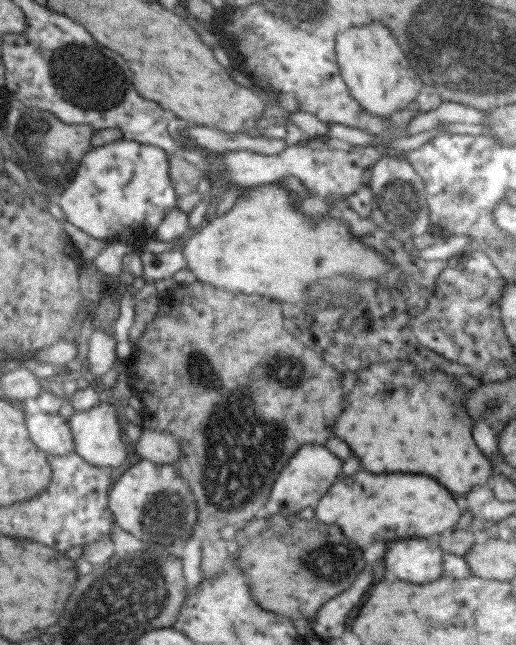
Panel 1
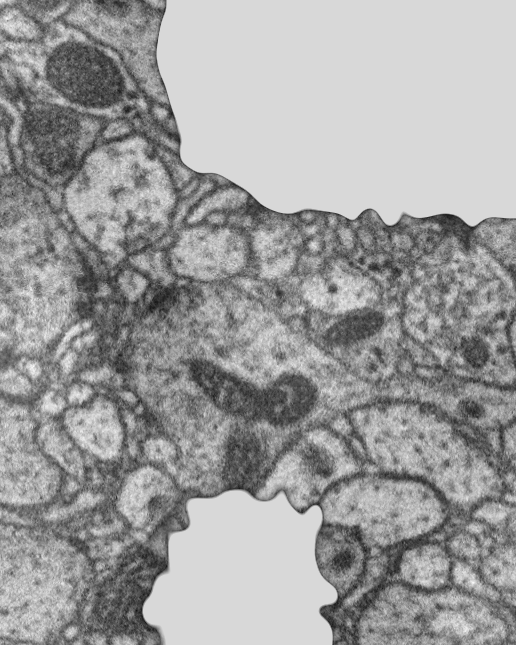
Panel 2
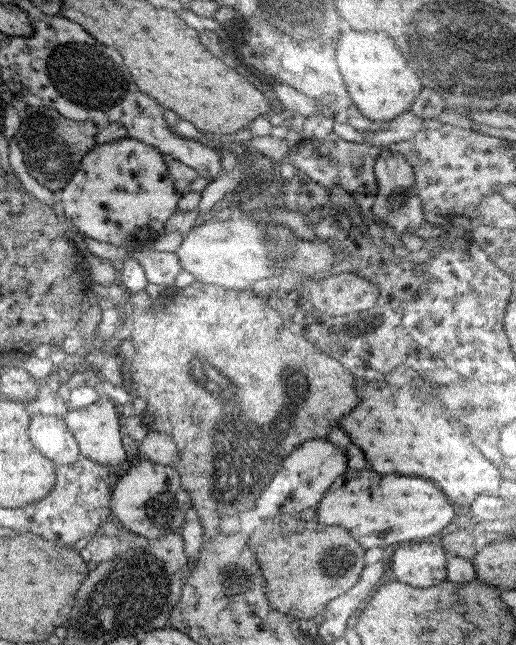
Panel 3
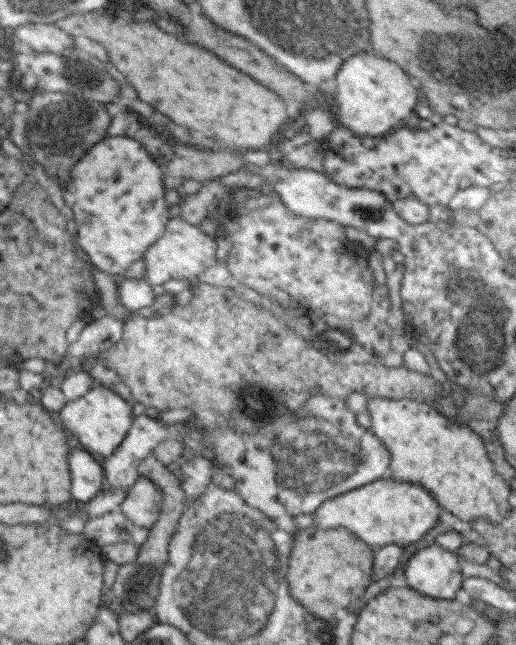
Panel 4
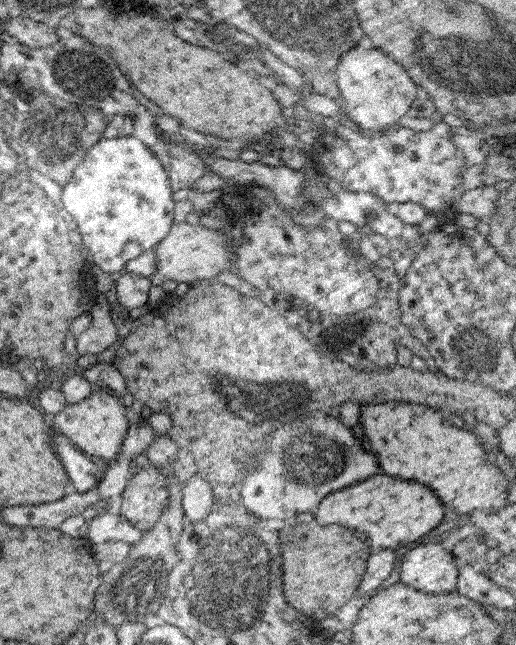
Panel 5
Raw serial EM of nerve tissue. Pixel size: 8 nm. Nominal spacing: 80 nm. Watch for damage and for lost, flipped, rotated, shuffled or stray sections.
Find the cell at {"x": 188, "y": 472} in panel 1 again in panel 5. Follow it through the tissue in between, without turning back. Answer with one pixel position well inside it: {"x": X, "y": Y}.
{"x": 225, "y": 368}

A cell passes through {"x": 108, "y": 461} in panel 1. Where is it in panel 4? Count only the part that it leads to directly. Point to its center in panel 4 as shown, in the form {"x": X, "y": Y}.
{"x": 100, "y": 420}

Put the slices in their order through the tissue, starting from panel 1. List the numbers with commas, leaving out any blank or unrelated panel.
1, 3, 2, 5, 4

